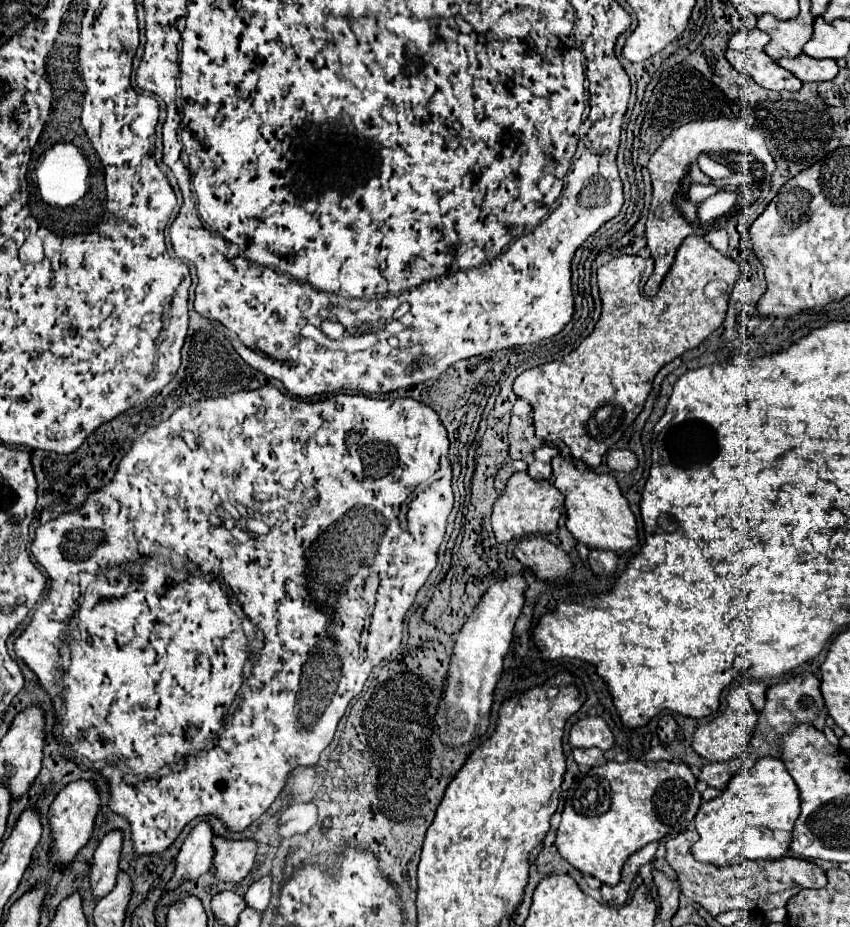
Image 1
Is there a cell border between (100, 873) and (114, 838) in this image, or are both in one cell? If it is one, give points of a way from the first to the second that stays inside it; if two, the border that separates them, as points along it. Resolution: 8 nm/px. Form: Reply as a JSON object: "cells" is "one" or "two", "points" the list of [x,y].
{"cells":"one","points":[[105,856]]}

